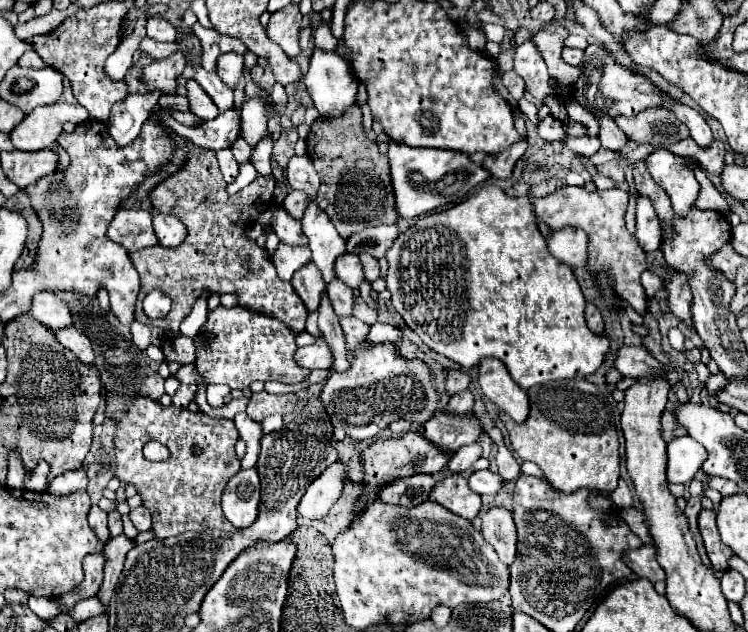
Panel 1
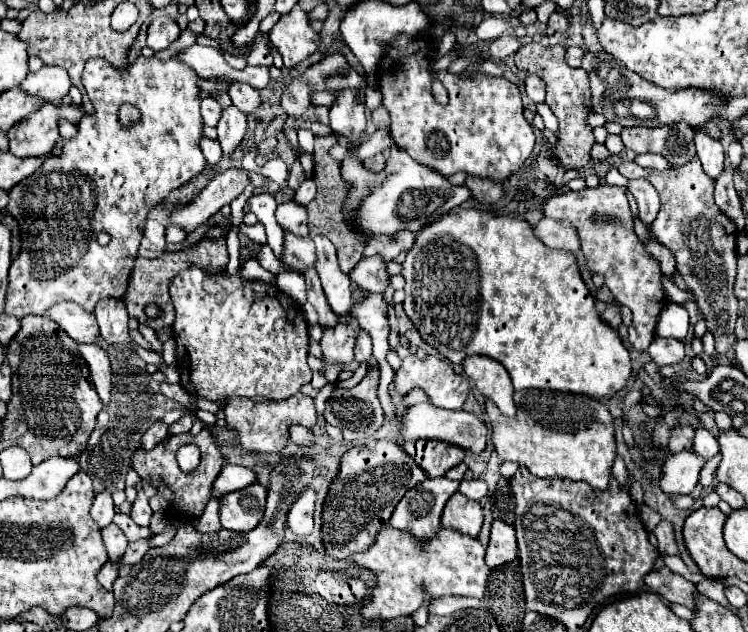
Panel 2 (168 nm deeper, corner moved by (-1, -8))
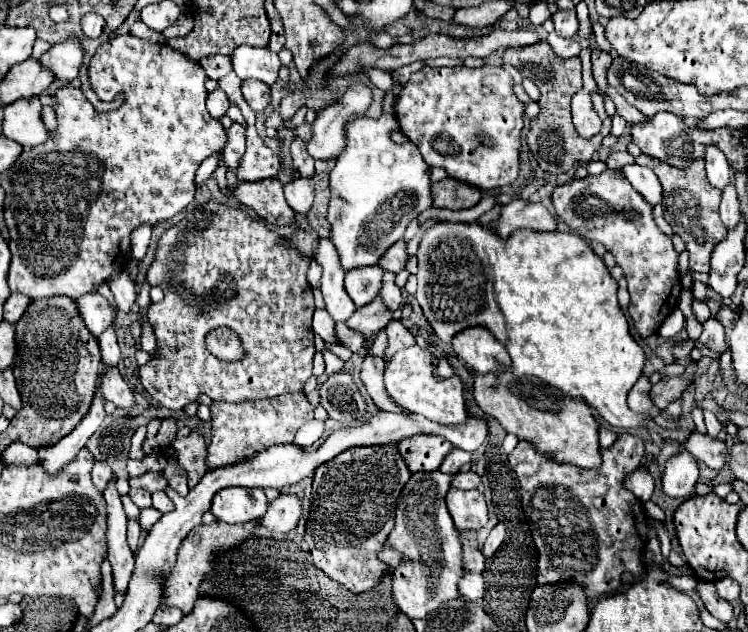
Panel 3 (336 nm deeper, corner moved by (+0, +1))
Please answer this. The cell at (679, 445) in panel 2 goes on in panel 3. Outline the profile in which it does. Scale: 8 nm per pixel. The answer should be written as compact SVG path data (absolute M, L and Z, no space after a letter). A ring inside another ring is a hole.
M691 432L689 438L685 440L685 450L699 462L705 462L713 470L721 470L727 464L727 446L725 442L719 442L707 434L701 432Z

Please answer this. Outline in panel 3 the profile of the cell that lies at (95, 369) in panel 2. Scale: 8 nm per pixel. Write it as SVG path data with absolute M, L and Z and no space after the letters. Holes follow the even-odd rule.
M103 368L101 370L99 390L103 392L103 398L113 402L117 408L131 408L133 406L133 394L117 368Z

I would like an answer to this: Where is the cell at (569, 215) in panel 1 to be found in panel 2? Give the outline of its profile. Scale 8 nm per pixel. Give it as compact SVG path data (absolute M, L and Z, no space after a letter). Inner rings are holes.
M598 185L596 189L582 189L578 193L568 191L554 195L544 205L544 215L550 219L564 219L574 225L580 237L580 245L592 273L602 273L614 299L628 307L634 315L628 327L628 341L636 351L646 351L654 339L660 311L666 307L666 295L662 287L660 263L648 255L638 235L634 233L634 221L626 197L626 187Z

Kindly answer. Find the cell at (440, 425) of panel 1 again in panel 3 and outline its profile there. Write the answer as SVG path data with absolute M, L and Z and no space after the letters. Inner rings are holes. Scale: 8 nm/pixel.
M411 436L399 442L399 452L407 460L411 472L433 472L441 466L445 456L453 450L447 440L439 436Z

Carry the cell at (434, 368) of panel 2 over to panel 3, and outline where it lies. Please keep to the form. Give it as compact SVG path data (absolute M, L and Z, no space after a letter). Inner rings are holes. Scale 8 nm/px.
M425 342L425 346L409 346L399 350L387 370L385 370L385 388L397 400L399 406L407 406L415 414L423 414L425 418L439 422L439 424L461 424L467 418L465 400L463 400L463 384L459 376L441 378L435 374L435 366L447 354L441 346Z

